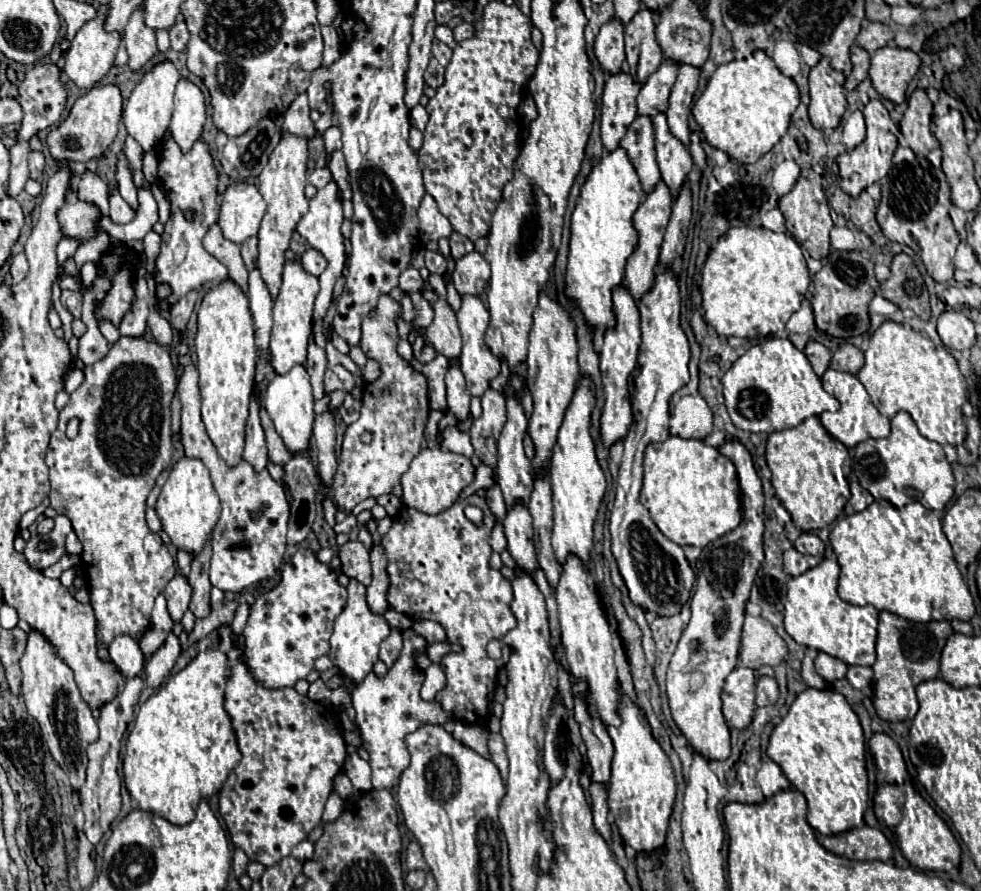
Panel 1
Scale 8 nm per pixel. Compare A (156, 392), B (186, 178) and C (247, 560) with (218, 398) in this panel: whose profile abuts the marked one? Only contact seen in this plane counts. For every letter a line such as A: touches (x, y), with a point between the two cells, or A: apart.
A: apart
B: touches (220, 281)
C: touches (205, 424)

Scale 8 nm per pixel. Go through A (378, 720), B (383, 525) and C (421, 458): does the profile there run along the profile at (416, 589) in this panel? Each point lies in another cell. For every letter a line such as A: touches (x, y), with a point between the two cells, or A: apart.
A: touches (443, 709)
B: touches (387, 531)
C: touches (428, 513)

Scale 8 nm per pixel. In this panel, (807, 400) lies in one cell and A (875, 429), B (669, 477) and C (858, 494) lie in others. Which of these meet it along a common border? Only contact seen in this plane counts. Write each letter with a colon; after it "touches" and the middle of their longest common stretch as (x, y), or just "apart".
A: touches (831, 395)
B: apart
C: apart

